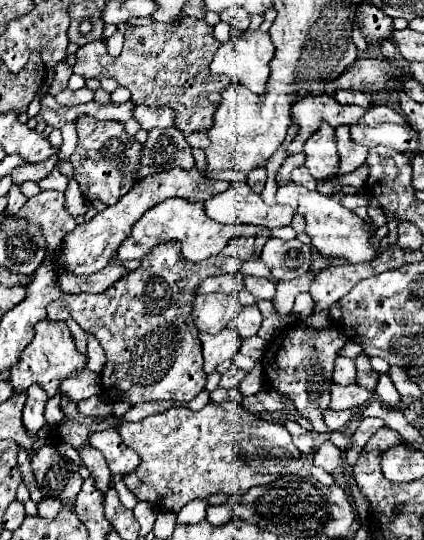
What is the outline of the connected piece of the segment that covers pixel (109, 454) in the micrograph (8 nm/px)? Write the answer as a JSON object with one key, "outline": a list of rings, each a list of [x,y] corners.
{"outline":[[[109,428],[103,432],[93,432],[89,436],[89,444],[103,452],[113,476],[131,474],[139,466],[139,454],[123,444],[123,440],[115,428]]]}

